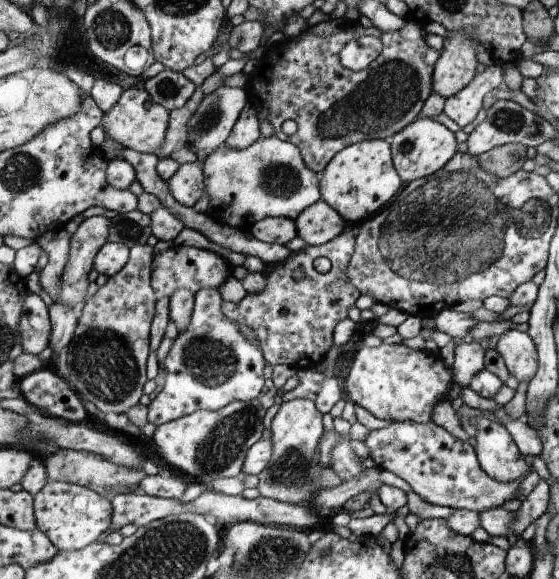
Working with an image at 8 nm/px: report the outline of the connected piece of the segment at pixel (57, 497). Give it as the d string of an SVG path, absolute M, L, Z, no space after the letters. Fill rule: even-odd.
M49 479L34 496L36 528L46 534L59 551L79 550L104 538L104 532L111 527L112 507L111 500L99 496L94 489Z

